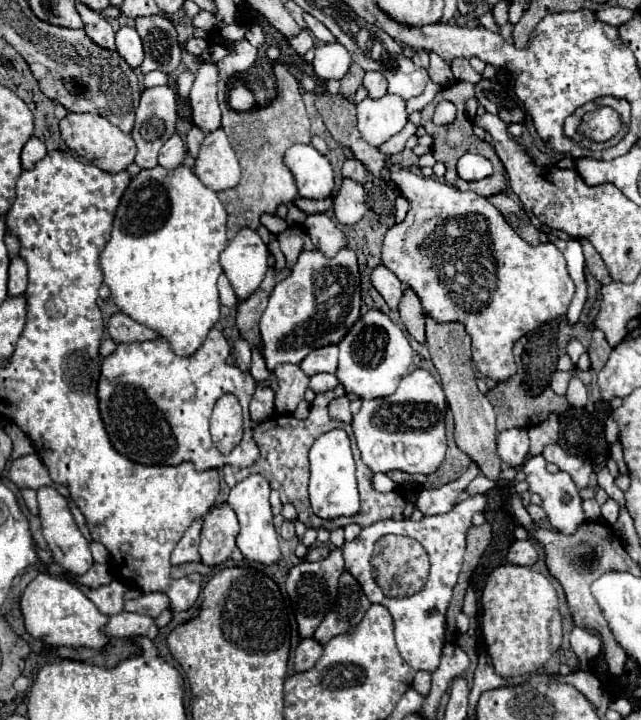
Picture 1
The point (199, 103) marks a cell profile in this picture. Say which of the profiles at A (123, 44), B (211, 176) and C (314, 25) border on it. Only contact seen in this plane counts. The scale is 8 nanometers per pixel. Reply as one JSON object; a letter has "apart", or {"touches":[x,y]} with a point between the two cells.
{"A":"apart","B":{"touches":[212,131]},"C":"apart"}

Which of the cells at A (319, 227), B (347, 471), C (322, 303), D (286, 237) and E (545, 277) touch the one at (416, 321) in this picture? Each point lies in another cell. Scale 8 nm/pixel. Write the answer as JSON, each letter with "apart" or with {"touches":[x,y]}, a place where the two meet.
{"A":"apart","B":"apart","C":"apart","D":"apart","E":{"touches":[417,298]}}

